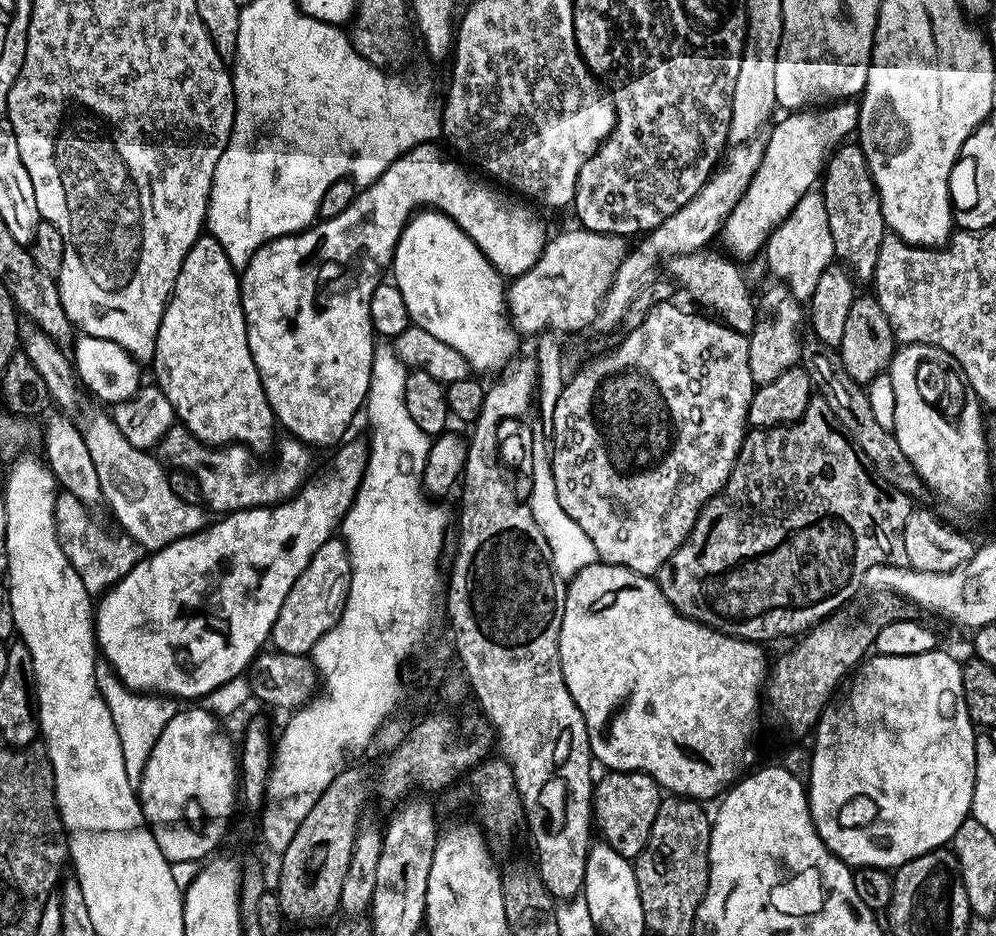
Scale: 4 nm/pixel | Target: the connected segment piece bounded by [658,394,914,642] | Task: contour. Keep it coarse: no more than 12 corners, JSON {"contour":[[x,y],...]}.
{"contour":[[819,394],[745,435],[660,567],[686,618],[799,637],[913,501]]}

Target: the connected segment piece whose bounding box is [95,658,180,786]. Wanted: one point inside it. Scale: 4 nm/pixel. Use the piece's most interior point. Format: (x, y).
(140, 718)

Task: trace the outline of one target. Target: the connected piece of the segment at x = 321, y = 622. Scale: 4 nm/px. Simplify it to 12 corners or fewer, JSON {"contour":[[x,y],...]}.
{"contour":[[318,546],[274,618],[271,647],[299,656],[340,621],[350,554]]}

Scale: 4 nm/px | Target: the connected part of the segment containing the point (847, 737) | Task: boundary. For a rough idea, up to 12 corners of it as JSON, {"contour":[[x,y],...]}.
{"contour":[[872,654],[806,787],[845,864],[895,870],[970,816],[961,661]]}

